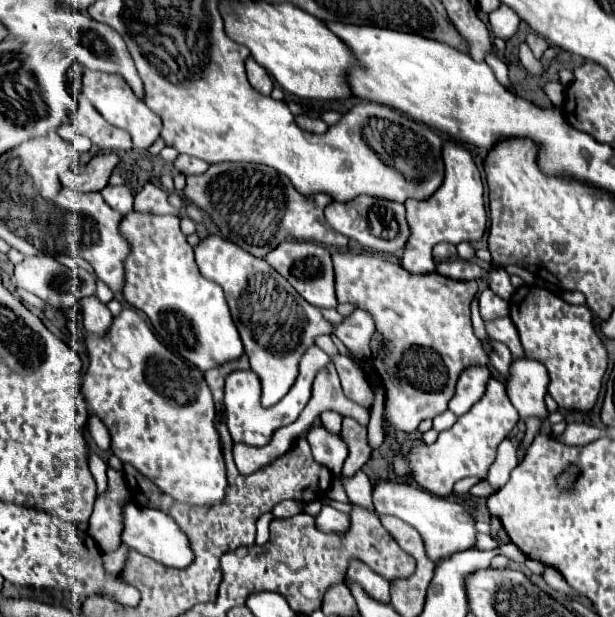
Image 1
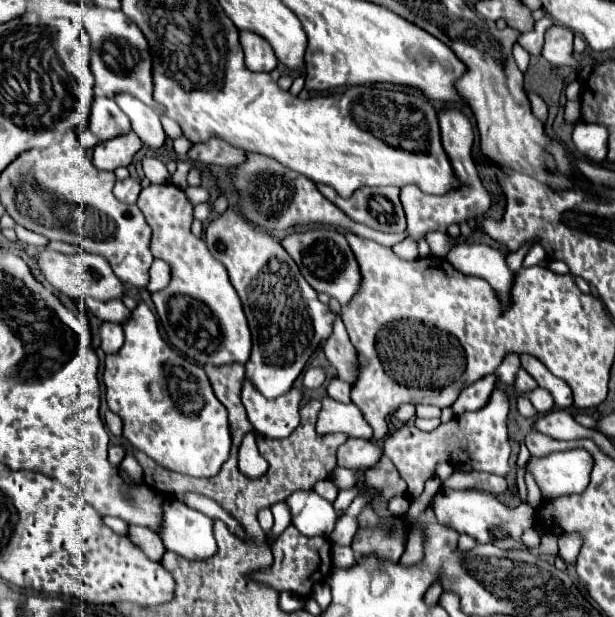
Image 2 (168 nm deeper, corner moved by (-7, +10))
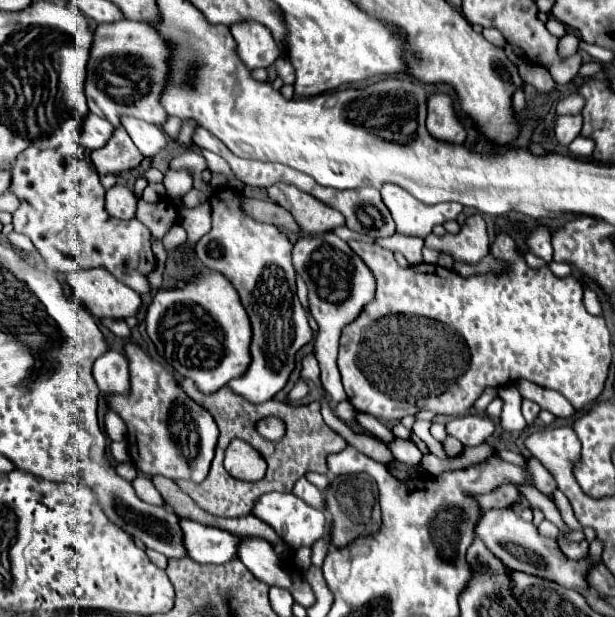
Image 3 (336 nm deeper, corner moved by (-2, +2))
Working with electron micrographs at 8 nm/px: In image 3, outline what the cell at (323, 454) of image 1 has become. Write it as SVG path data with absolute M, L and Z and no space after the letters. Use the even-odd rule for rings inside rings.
M339 402L337 406L335 406L335 416L339 418L339 420L343 420L345 424L355 424L355 416L357 416L357 410L349 404L349 402Z

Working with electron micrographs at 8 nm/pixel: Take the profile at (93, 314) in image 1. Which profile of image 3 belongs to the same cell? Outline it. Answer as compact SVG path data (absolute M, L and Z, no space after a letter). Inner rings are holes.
M107 350L93 364L93 378L103 392L127 392L129 390L129 370L127 358L115 350Z

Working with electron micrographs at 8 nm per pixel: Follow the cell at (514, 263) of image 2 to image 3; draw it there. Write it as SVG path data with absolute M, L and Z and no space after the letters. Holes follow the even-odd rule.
M537 226L527 238L527 248L529 248L529 252L543 258L545 262L551 262L553 248L551 248L551 232L549 232L549 228L547 226Z

